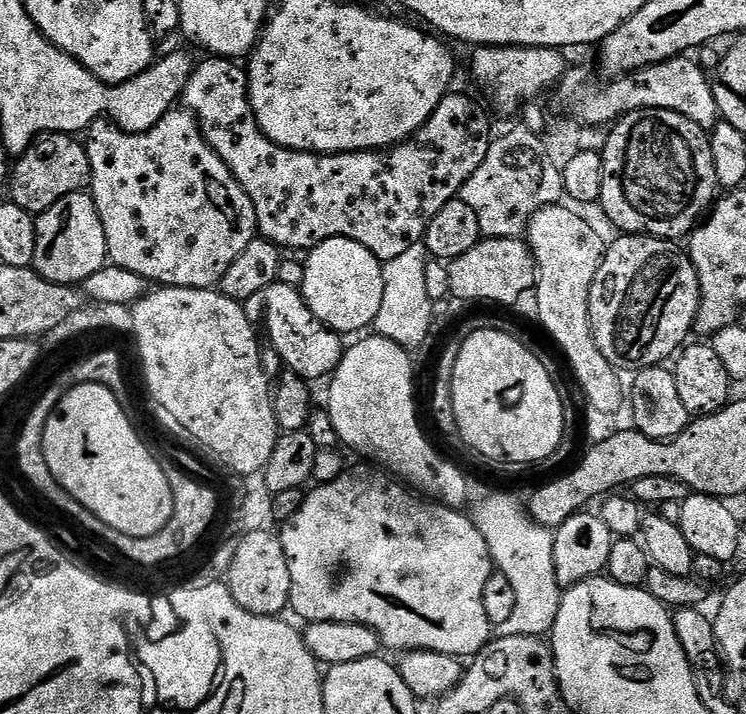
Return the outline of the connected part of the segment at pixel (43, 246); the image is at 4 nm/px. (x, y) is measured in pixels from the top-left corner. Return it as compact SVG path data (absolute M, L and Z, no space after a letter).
M87 191L66 194L66 198L58 198L54 206L50 206L35 217L35 222L36 245L32 268L42 279L49 280L52 284L80 286L86 278L90 278L90 274L98 274L98 270L102 270L109 263L106 230L102 230L102 218L98 214L98 206Z

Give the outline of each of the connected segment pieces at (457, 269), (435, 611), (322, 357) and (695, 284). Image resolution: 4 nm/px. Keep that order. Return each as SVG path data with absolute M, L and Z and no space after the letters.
M481 239L474 250L466 250L448 264L450 293L460 300L489 300L492 304L516 304L536 286L536 259L523 239Z
M360 468L357 472L346 470L334 482L313 487L313 492L309 491L304 497L302 510L298 510L298 514L294 514L294 518L290 518L287 524L279 529L278 535L282 542L282 550L286 550L286 562L290 566L291 611L296 611L304 619L304 622L313 624L350 622L366 626L378 634L380 643L385 649L393 648L396 654L430 650L438 654L450 654L457 658L475 656L488 645L488 641L494 636L494 626L486 618L486 606L482 606L482 590L486 590L486 578L490 578L494 571L492 555L486 546L486 538L482 538L476 525L463 511L429 502L427 499L413 494L403 483L397 482L391 475L380 470L375 471L371 472L368 468Z
M277 282L254 294L254 298L243 301L242 305L253 326L259 325L259 320L264 316L268 336L276 347L275 355L280 358L287 371L297 372L301 378L309 382L320 379L323 381L335 372L340 359L344 357L345 341L340 341L343 340L341 333L333 332L321 320L314 318L300 288Z
M620 234L617 237L613 244L611 241L607 245L604 260L590 286L588 317L592 327L592 337L598 350L602 350L606 362L610 362L617 370L632 374L642 368L663 365L664 359L667 356L675 357L689 339L687 336L693 335L700 305L700 283L691 256L687 251L680 249L679 252L673 241L661 240L658 236L635 234Z

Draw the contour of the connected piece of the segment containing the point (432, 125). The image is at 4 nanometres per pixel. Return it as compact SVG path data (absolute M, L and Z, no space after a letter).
M232 58L204 59L208 60L202 61L201 64L199 61L199 63L193 67L190 82L186 82L186 90L182 97L183 107L200 121L200 134L203 136L204 141L211 146L214 154L218 154L218 158L222 158L222 162L226 162L230 174L234 174L234 178L242 186L242 190L246 190L246 194L250 194L250 202L254 202L257 233L259 233L263 239L269 240L269 242L275 244L276 247L281 250L287 250L287 248L304 248L303 250L311 250L330 238L341 236L342 238L350 238L354 242L366 246L366 250L370 250L370 254L374 254L382 262L398 258L398 254L403 254L405 250L410 250L410 246L421 243L426 234L426 230L430 226L430 222L434 222L434 214L438 214L438 210L442 210L442 206L446 206L446 202L450 202L459 197L463 184L482 166L482 162L485 161L487 151L490 150L494 139L492 124L488 121L488 116L484 113L483 106L475 104L468 96L449 94L442 98L438 110L434 110L434 114L430 114L430 118L424 123L423 128L417 130L415 137L411 140L405 140L403 144L397 144L395 148L391 149L388 155L385 155L383 151L333 152L331 154L321 154L319 152L290 150L289 148L283 148L274 142L270 142L270 138L266 138L266 134L258 126L256 115L252 109L252 99L248 97L247 71L245 71L241 65L239 68L239 66L236 65L239 63Z

